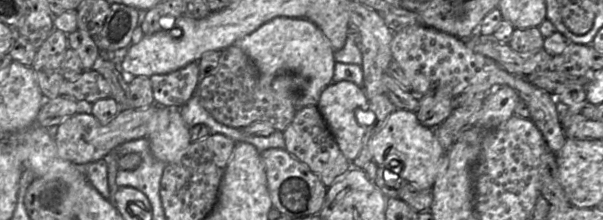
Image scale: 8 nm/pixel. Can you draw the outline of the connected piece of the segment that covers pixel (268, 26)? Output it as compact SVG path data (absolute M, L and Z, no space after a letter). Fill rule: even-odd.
M275 17L238 39L234 45L255 63L261 86L269 86L277 75L284 72L291 72L302 78L303 88L295 96L295 106L298 109L316 106L323 90L333 82L335 51L324 33L305 18Z

